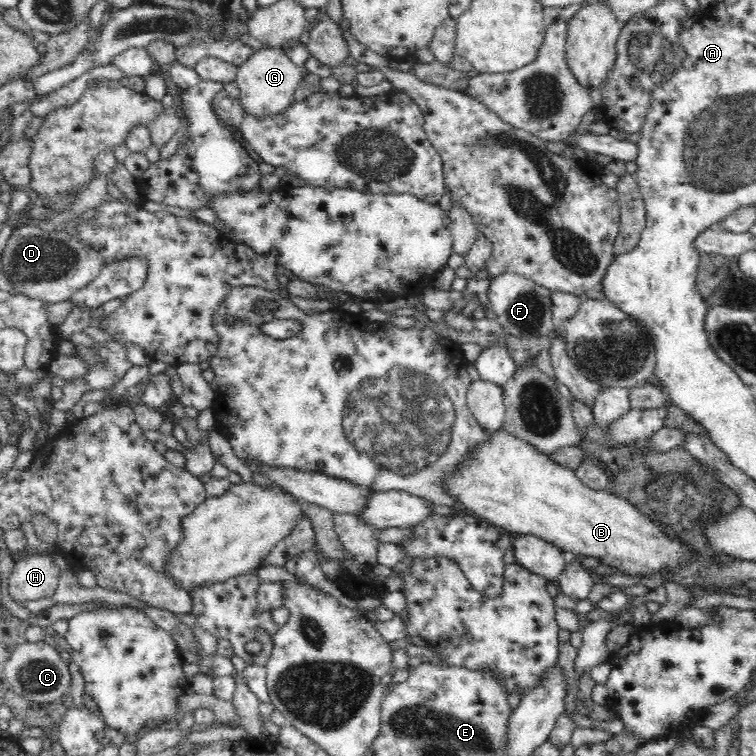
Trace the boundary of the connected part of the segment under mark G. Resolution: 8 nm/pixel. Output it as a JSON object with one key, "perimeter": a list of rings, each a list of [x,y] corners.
{"perimeter":[[[262,47],[254,51],[250,58],[246,59],[238,67],[236,84],[240,87],[239,103],[246,113],[264,117],[274,115],[287,110],[294,101],[296,89],[302,82],[301,66],[297,66],[286,55],[286,48]]]}

